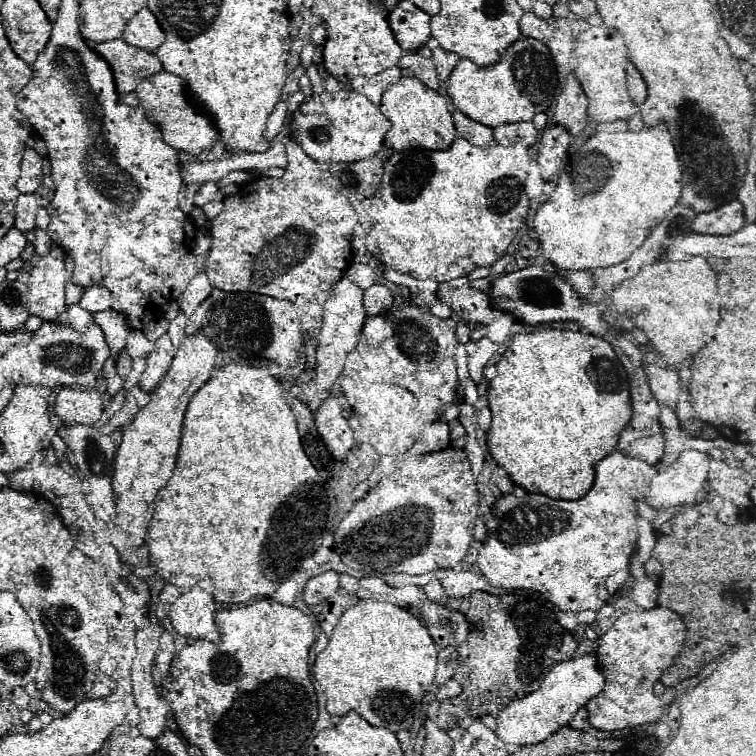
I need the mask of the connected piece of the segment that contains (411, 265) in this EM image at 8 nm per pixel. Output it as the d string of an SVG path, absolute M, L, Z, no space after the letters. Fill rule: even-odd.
M457 137L447 149L427 149L427 147L419 147L419 149L405 149L405 151L395 151L391 155L391 159L385 163L385 173L383 173L383 183L381 183L381 193L377 197L371 199L373 205L373 231L377 235L379 241L379 249L381 249L381 261L385 265L389 265L391 269L399 271L399 273L407 273L411 277L417 279L433 279L435 283L445 283L451 279L457 279L461 275L469 275L475 267L479 265L493 265L509 247L513 233L521 227L523 219L527 217L529 211L529 199L525 197L525 179L527 179L527 169L531 167L533 159L531 159L531 149L527 145L523 145L521 141L515 141L511 145L485 145L485 147L477 147L471 145L469 141L465 141L463 137Z

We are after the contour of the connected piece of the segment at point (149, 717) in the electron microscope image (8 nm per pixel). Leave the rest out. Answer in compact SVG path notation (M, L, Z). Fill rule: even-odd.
M145 625L137 631L135 649L137 649L137 655L131 667L131 677L133 677L131 685L133 685L133 695L135 695L139 717L141 717L137 729L143 737L157 741L165 733L169 705L151 685L151 665L159 649L157 641L153 639L151 625Z

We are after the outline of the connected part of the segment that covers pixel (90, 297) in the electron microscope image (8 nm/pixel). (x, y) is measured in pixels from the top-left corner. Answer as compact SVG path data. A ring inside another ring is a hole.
M91 285L83 291L83 297L79 301L79 305L89 311L89 313L99 313L99 311L105 311L109 309L109 303L111 303L111 297L109 297L109 291L101 285Z

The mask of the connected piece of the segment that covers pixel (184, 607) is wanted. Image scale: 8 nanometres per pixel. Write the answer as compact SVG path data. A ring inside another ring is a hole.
M209 577L201 579L191 591L181 593L173 603L169 603L169 617L175 633L203 637L213 643L219 641L219 629L213 621L215 603L213 581Z

